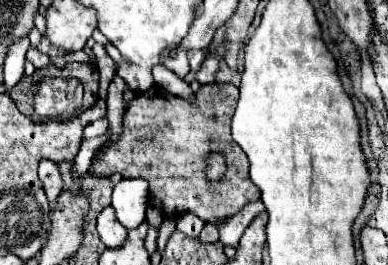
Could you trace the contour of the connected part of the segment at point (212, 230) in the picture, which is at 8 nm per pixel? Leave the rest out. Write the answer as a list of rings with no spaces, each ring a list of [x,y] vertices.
[[[220,218],[220,220],[216,220],[216,222],[206,222],[206,226],[204,226],[202,232],[200,232],[202,242],[216,242],[216,240],[220,238],[220,234],[218,234],[218,226],[224,224],[224,222],[226,222],[226,218]]]

